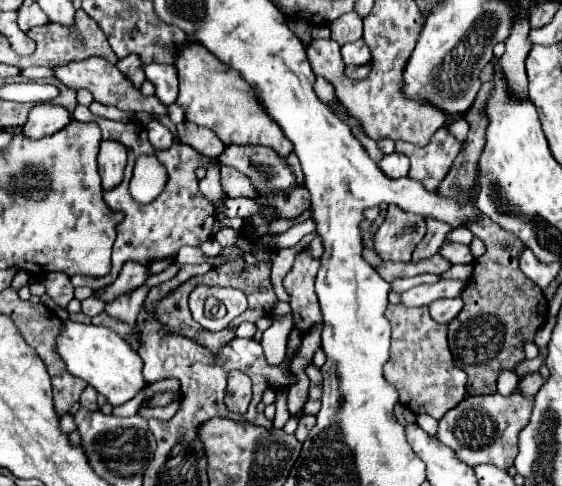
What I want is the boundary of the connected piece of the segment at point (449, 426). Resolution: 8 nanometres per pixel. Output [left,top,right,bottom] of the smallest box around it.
[435,391,533,469]

